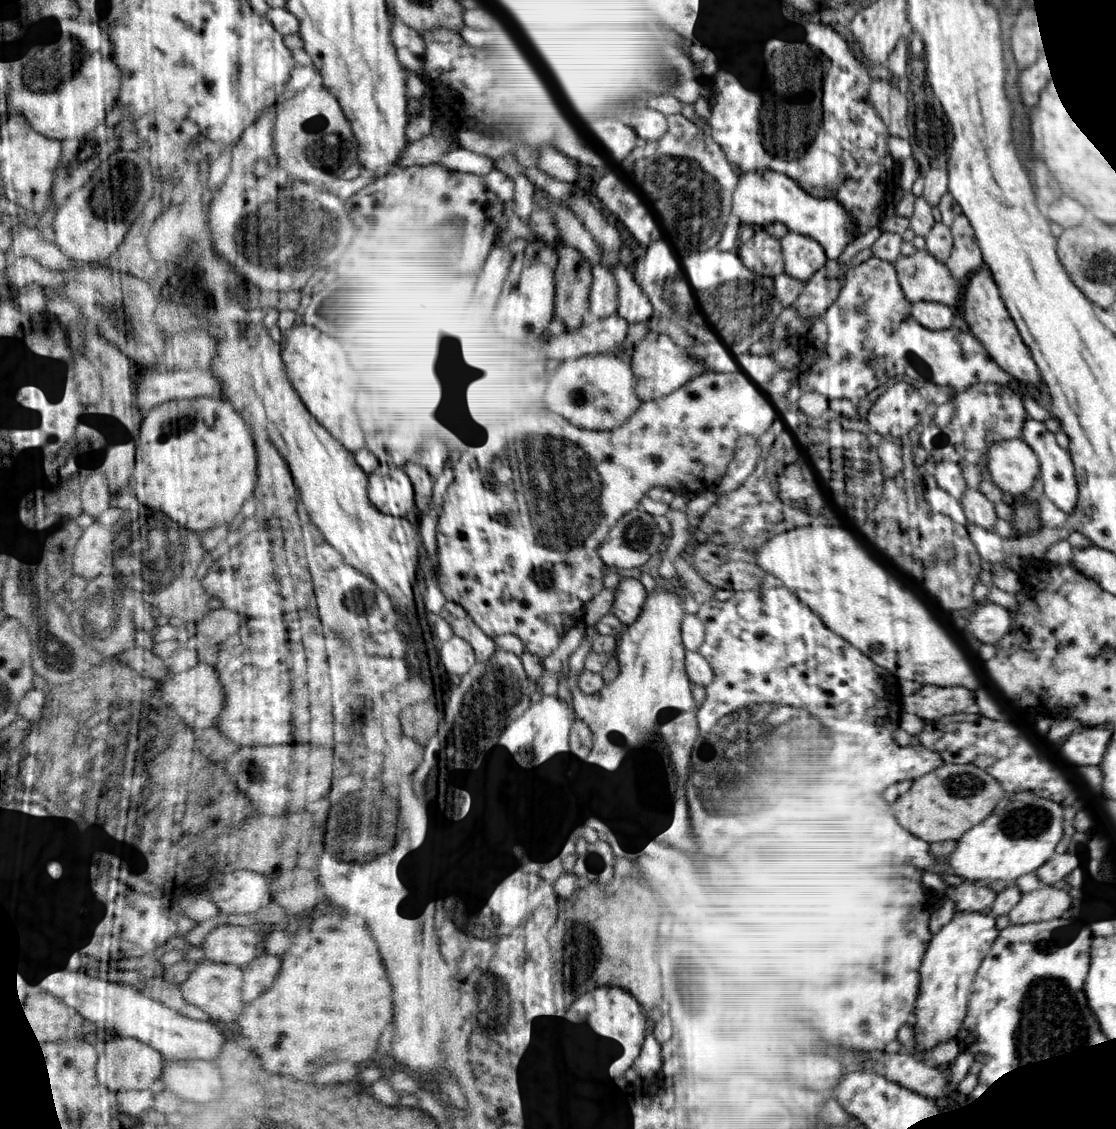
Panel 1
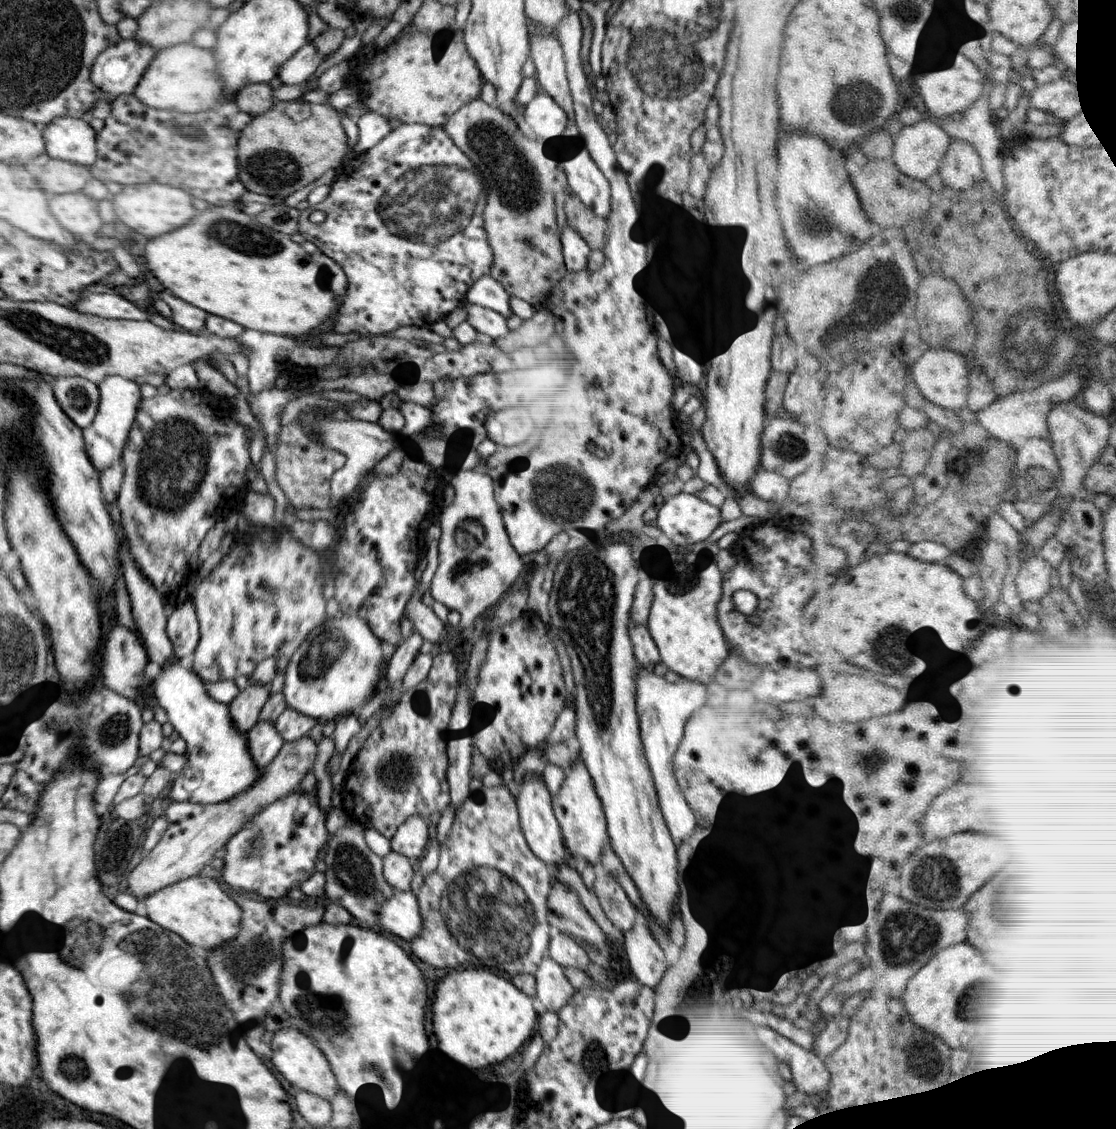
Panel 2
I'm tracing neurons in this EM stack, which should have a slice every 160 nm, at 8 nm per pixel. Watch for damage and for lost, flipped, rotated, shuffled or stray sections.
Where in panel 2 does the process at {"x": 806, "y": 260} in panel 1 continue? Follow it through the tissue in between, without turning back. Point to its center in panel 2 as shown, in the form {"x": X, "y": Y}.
{"x": 264, "y": 741}

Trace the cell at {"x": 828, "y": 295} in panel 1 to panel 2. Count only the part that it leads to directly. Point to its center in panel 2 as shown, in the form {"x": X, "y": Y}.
{"x": 247, "y": 706}

